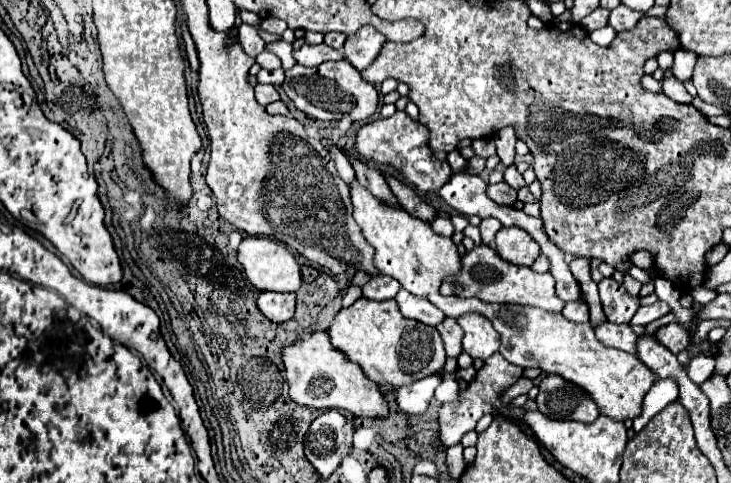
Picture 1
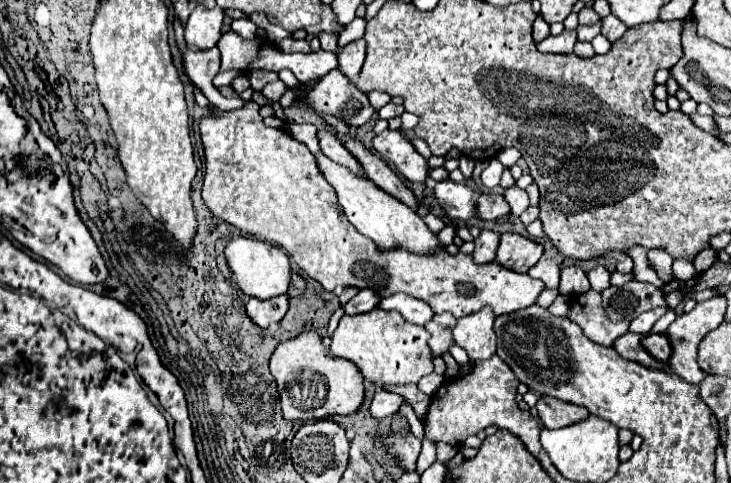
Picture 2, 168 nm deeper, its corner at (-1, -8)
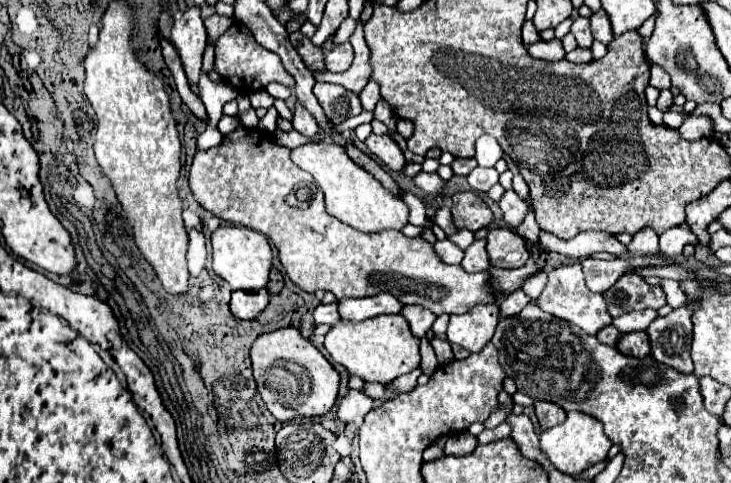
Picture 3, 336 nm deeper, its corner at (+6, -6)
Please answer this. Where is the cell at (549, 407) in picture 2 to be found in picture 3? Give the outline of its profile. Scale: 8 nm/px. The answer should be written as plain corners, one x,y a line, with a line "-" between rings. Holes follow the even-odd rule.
535,402
533,406
535,406
535,414
537,414
537,420
539,420
539,426
543,430
553,428
553,426
561,424
567,418
565,410
561,406
553,404
553,402

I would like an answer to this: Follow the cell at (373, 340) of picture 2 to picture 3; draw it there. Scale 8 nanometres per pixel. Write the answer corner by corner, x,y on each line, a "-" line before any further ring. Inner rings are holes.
383,314
361,322
337,322
325,336
325,348
331,358
343,364
349,374
359,378
377,378
379,384
387,384
401,374
407,374
419,366
419,340
411,334
407,320
401,314

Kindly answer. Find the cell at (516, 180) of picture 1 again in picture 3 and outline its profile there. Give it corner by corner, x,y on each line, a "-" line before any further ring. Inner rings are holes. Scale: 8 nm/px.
507,190
501,200
499,200
499,206
503,210
503,216
505,216
505,222
513,228
517,228
527,212
527,204
523,198
519,198
519,194
515,190

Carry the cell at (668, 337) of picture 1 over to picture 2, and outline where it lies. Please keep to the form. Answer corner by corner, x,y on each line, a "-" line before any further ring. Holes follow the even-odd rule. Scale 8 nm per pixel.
648,334
642,338
642,346
650,356
654,356
660,362
668,362
668,358
672,354
666,334

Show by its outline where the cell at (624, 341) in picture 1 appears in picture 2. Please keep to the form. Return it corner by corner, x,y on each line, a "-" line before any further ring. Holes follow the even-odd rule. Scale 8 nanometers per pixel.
592,288
584,294
570,296
568,304
568,318
572,318
584,330
584,334
600,346
612,346
618,336
628,332
628,322
612,322
608,318
602,308
600,292

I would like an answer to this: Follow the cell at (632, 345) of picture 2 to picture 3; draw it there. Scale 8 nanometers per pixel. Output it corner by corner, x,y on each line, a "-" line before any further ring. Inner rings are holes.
609,326
609,328
603,328
601,334
597,334
597,340
601,340
601,344
607,344
607,346
617,346
619,342
619,332
615,326

